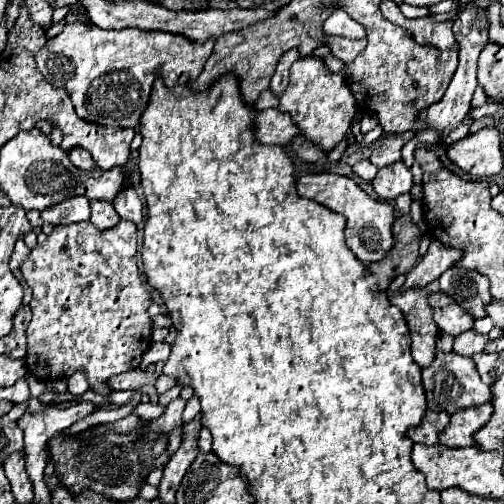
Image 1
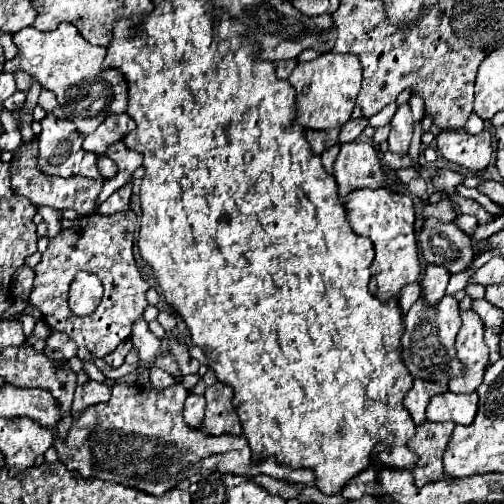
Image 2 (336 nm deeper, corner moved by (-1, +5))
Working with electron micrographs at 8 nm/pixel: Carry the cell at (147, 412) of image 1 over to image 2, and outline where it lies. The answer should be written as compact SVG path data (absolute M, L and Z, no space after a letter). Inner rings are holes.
M188 394L186 404L184 404L184 420L188 426L200 428L204 418L204 396L198 394Z

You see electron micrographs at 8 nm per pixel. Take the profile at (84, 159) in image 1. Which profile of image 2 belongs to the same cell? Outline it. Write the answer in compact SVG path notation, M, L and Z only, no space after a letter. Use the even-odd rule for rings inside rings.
M98 156L98 170L100 170L102 178L112 178L118 172L114 160L110 160L108 156Z

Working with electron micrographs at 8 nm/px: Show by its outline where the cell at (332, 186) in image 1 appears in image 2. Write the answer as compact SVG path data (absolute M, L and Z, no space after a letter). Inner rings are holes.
M358 188L346 196L344 210L346 210L346 220L350 222L352 230L360 236L368 236L376 250L376 258L372 262L370 292L380 300L400 296L400 288L404 284L416 282L422 270L420 260L418 260L416 236L414 236L412 198L406 194L394 194L386 188L376 188L376 190Z

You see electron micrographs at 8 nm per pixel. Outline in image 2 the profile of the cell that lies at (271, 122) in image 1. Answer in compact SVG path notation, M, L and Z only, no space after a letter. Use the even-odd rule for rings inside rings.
M306 130L306 138L314 154L322 154L330 146L338 144L338 130Z

